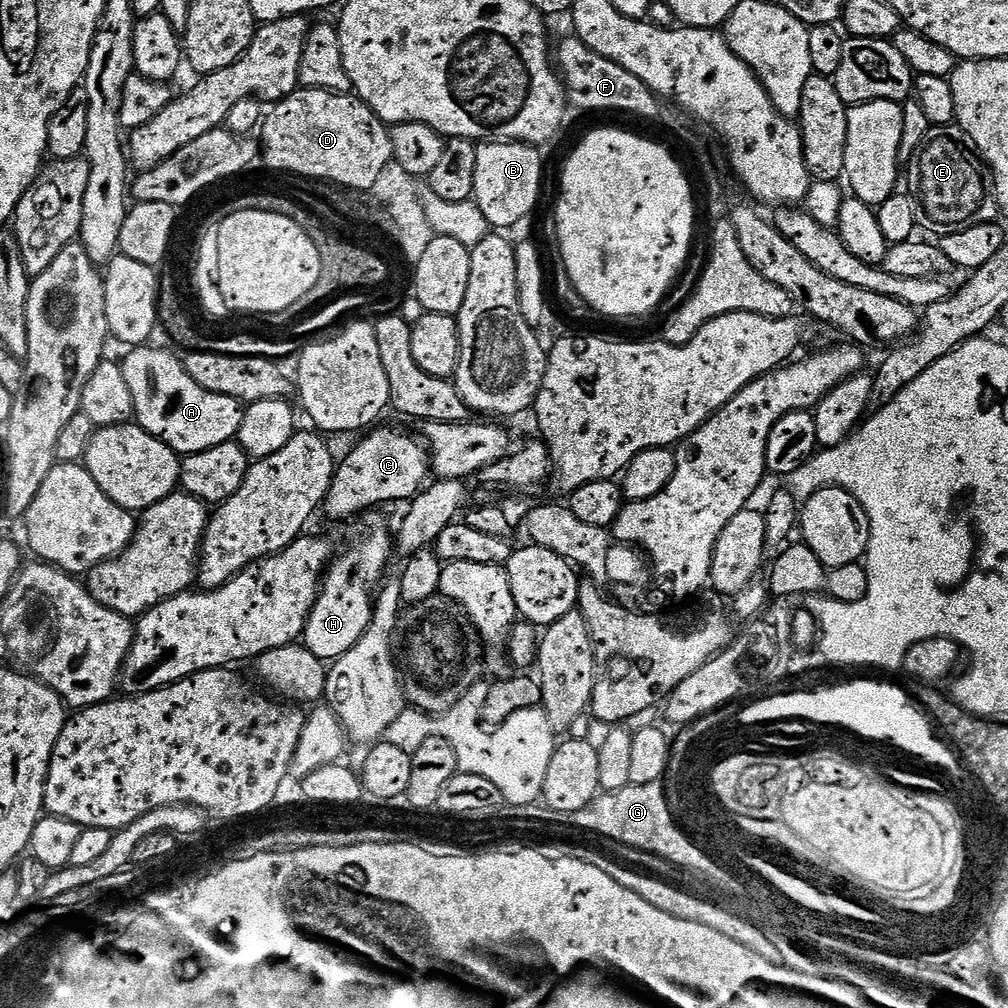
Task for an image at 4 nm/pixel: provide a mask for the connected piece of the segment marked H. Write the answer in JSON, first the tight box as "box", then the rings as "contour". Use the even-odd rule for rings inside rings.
{"box":[302,510,394,662],"contour":[[[369,510],[363,513],[362,519],[359,521],[361,524],[356,528],[360,537],[341,556],[339,553],[328,565],[328,571],[324,573],[320,592],[317,594],[314,606],[308,615],[302,637],[303,647],[308,648],[310,654],[314,654],[319,660],[325,662],[336,661],[340,656],[350,651],[358,640],[366,634],[367,627],[370,626],[374,593],[385,574],[386,565],[394,556],[394,536],[390,528],[388,532],[388,520],[382,513],[383,511],[380,510]]]}

